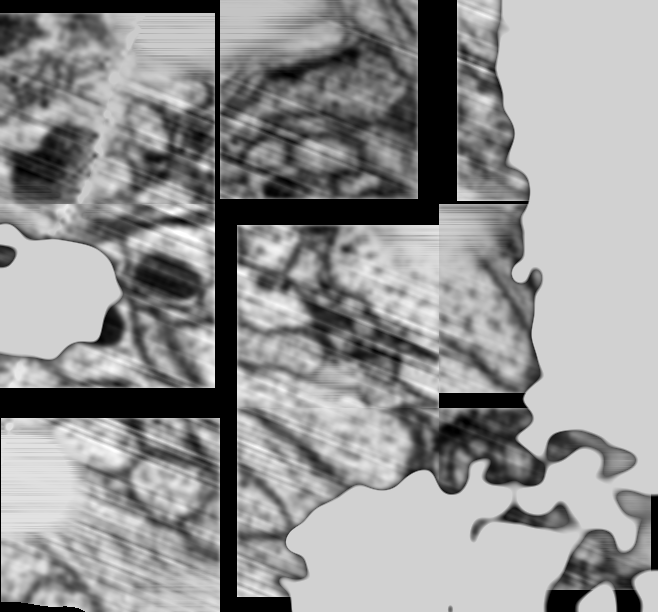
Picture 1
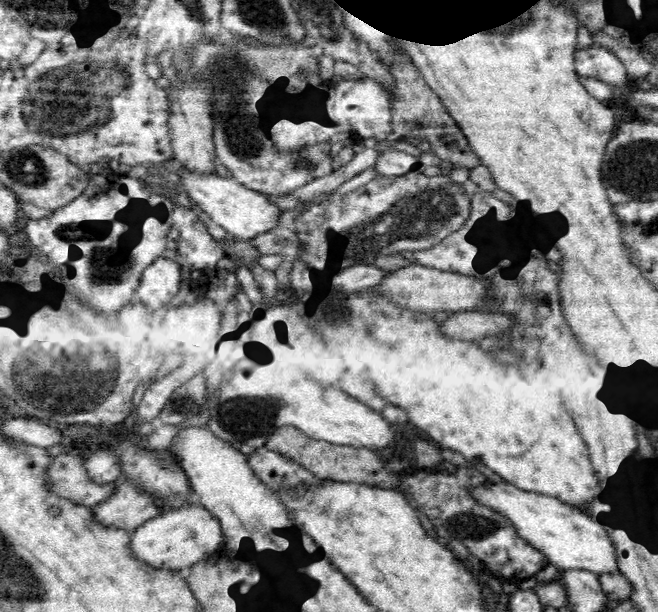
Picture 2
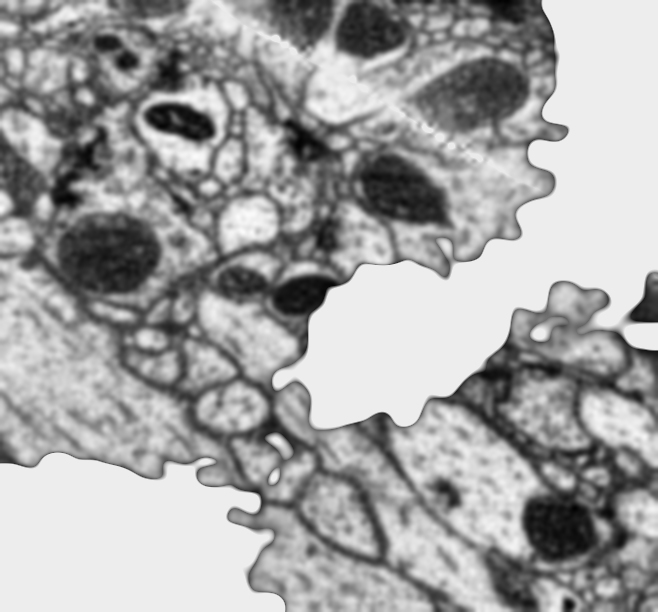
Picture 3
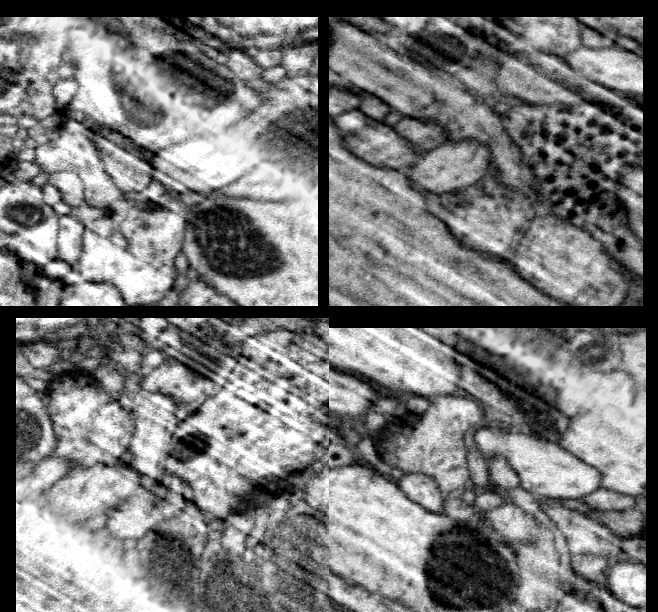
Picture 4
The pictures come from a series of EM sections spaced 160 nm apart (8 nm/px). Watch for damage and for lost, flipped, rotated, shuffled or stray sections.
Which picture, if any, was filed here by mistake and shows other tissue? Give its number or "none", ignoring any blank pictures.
none

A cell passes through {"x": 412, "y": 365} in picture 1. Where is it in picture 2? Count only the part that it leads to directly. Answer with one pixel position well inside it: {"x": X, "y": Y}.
{"x": 570, "y": 539}

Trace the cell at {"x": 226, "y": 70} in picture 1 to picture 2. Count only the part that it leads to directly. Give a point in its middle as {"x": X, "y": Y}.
{"x": 365, "y": 161}

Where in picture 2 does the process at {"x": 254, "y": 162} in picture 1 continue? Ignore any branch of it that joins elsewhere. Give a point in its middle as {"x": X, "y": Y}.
{"x": 349, "y": 281}

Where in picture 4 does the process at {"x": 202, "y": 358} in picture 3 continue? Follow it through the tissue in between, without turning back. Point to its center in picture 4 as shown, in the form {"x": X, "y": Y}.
{"x": 428, "y": 134}

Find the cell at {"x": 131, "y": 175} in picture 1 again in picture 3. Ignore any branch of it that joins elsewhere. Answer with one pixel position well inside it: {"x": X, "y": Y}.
{"x": 228, "y": 165}

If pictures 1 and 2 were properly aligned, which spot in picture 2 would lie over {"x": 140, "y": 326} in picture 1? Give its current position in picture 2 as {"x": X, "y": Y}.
{"x": 207, "y": 472}

